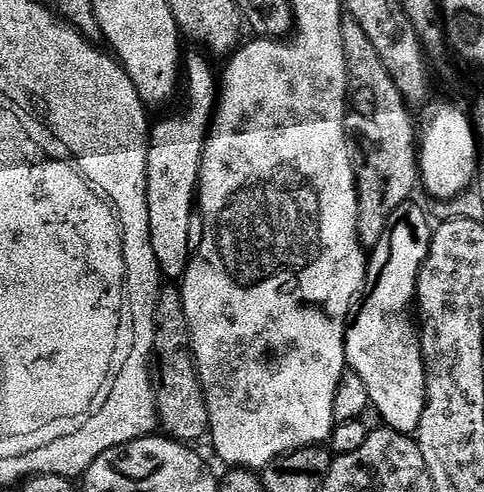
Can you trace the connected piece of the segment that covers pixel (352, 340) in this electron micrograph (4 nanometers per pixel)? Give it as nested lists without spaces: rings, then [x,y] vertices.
[[[412,200],[401,204],[401,208],[389,216],[389,228],[385,228],[385,236],[381,236],[375,249],[370,251],[365,293],[343,338],[348,367],[357,372],[361,380],[365,380],[365,388],[369,388],[369,400],[383,417],[383,426],[410,435],[418,431],[421,416],[427,407],[427,363],[423,361],[421,334],[413,321],[413,303],[417,298],[419,273],[431,250],[433,237],[433,222],[427,219],[426,212],[417,202]]]

